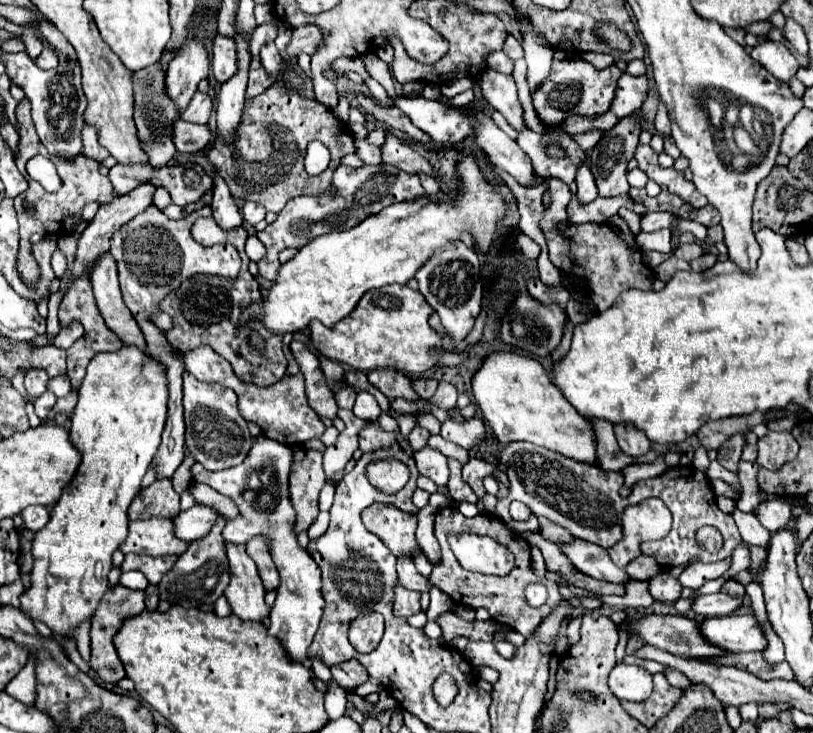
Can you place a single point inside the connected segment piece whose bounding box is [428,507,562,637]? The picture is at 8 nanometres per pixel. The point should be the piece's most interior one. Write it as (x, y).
(504, 597)

